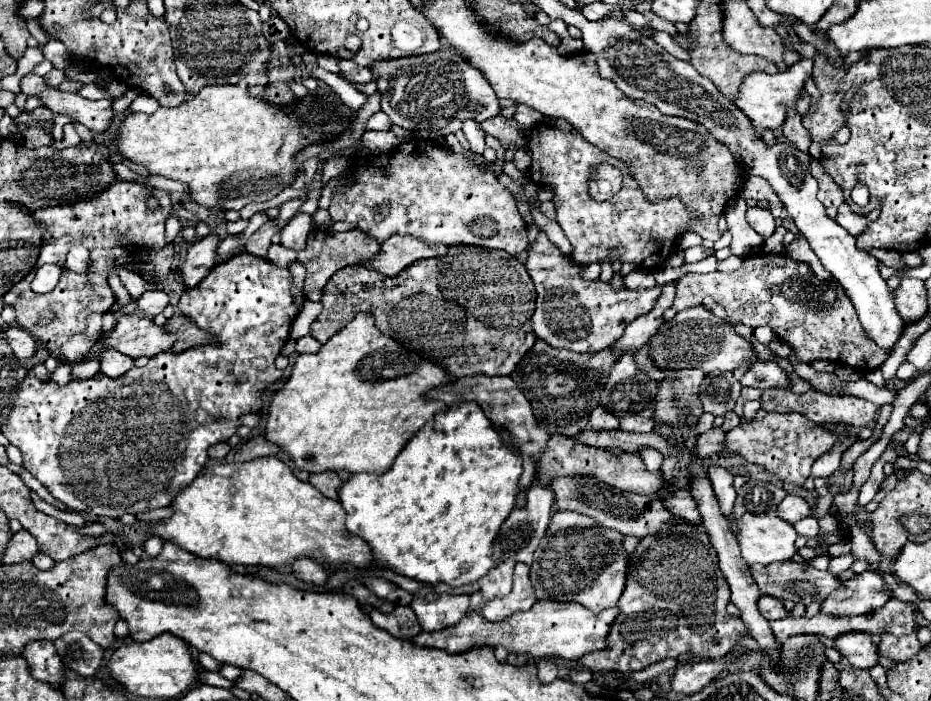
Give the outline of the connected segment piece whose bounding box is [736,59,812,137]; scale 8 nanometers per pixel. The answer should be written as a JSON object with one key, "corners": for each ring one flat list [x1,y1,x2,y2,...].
{"corners":[[800,59,796,65,792,65,786,71,780,71,776,75,766,73,752,73,744,79,740,87,740,97,736,99,736,105,750,117,752,125,756,127,758,137,762,137,764,129,776,129,786,121,786,115,790,109,796,109,800,101,800,93,804,91,804,83,812,73,812,59]]}

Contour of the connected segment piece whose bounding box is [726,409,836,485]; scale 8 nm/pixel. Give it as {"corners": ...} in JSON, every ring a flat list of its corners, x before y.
{"corners":[[760,409,756,417,744,425,734,427,726,433,726,447,738,455,742,455,746,461,756,463,772,471,776,477,804,485,804,481,810,477,812,463,826,451,830,451,830,445,834,443,834,435,826,431,822,425,810,423,804,415,798,413,766,413]]}

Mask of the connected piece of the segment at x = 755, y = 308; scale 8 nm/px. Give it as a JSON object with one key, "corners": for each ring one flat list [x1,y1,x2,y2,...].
{"corners":[[786,253,750,255,742,261,742,267,732,273,714,271,706,275,686,275,678,281,672,309,682,311,686,307,700,305,704,297,712,297,718,305,722,305,728,315,726,321,732,325,742,323,752,329,760,325,772,327,778,339,788,343,796,351,796,357,804,363,828,359,838,365,870,373,890,355,890,351,878,347,866,331,862,331,850,297,836,281,820,281,808,263,794,261]]}

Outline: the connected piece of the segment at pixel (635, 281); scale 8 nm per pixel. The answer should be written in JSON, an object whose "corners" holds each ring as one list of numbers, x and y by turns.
{"corners":[[640,267,634,269,632,273,628,273,628,275,624,277,624,283,626,283,626,287,632,289,632,291,638,291,638,289,650,289,650,287,656,285,652,271,642,271]]}

